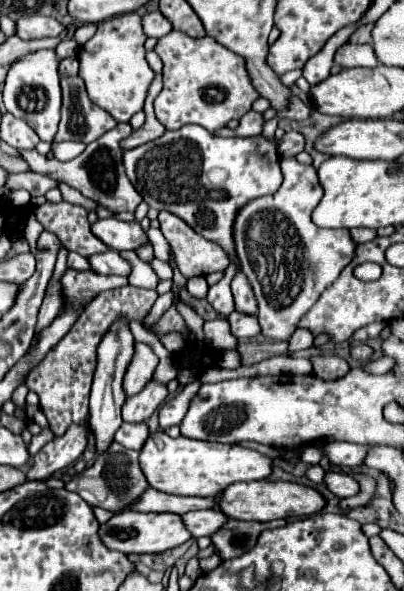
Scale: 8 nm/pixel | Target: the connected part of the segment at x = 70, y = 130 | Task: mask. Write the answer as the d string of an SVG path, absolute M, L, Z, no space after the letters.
M79 75L61 77L63 89L63 109L59 131L55 133L55 143L59 141L83 141L91 143L103 133L113 129L117 121L101 107L97 107L85 89L85 83Z

